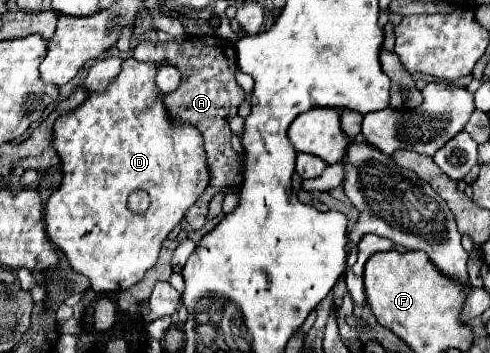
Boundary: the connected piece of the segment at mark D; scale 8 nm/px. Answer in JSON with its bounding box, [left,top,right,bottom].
[46,60,210,292]

